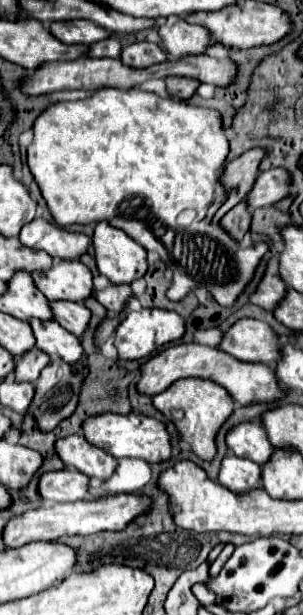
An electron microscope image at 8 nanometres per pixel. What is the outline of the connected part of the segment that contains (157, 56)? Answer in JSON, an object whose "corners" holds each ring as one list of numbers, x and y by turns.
{"corners":[[137,42,133,46,123,48,123,52,121,52,121,62,135,70,143,70,153,64,161,64,163,60,167,60,165,50,151,42]]}

